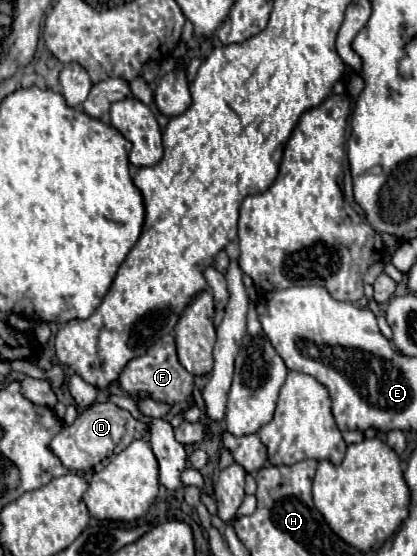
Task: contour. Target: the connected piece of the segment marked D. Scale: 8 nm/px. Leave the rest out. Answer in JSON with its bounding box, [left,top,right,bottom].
[50,403,148,473]

